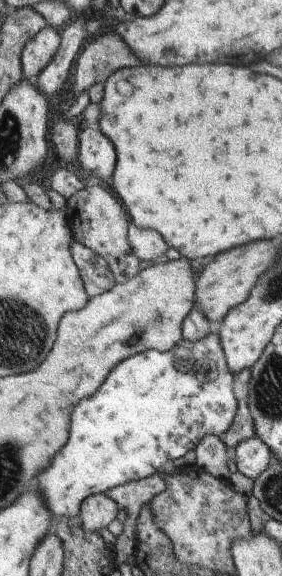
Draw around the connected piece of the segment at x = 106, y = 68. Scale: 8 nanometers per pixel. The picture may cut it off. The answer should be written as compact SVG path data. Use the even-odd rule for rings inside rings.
M114 31L98 37L89 44L77 59L73 93L77 96L90 90L97 83L105 83L121 67L137 67L141 61L121 41Z

